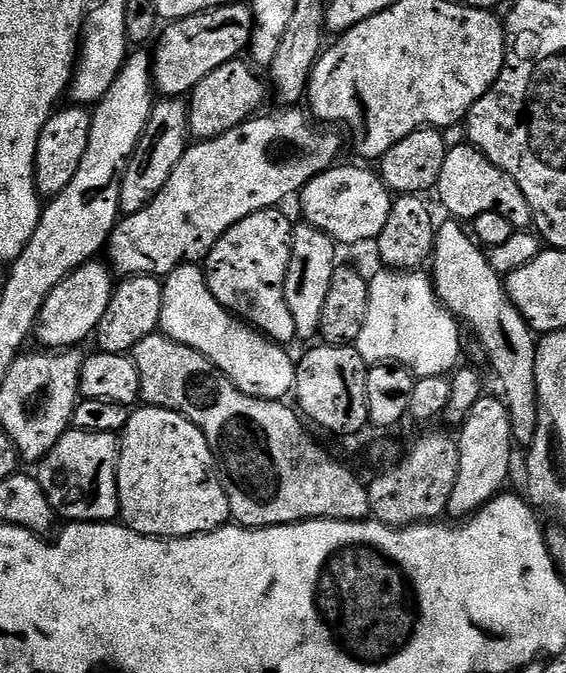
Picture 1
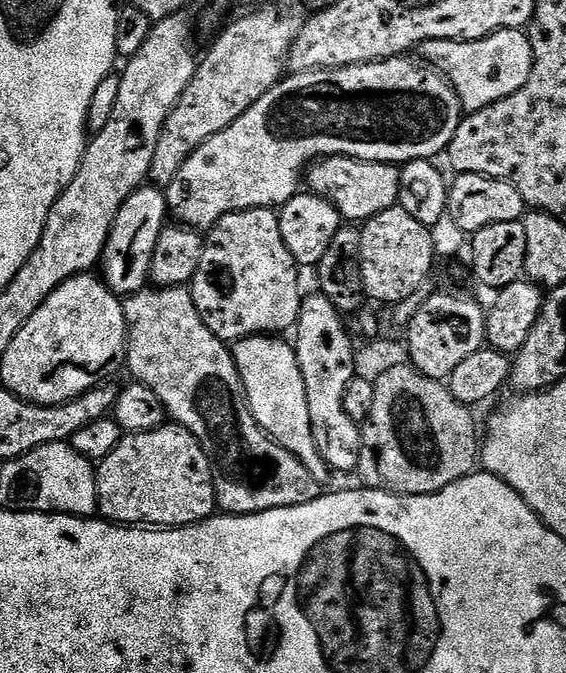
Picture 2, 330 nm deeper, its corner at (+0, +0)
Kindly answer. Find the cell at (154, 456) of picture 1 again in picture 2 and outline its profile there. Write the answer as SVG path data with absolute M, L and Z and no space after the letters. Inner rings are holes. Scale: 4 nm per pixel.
M165 422L154 430L127 433L118 442L118 446L114 446L114 450L110 450L110 454L106 454L106 458L95 465L95 470L96 502L99 515L114 524L123 524L125 526L155 526L160 530L165 528L187 528L189 524L201 524L203 520L207 520L209 516L213 515L218 508L216 503L216 483L212 477L212 463L208 461L207 454L205 454L200 443L194 438L194 434L190 434L185 428L180 427L175 422Z

